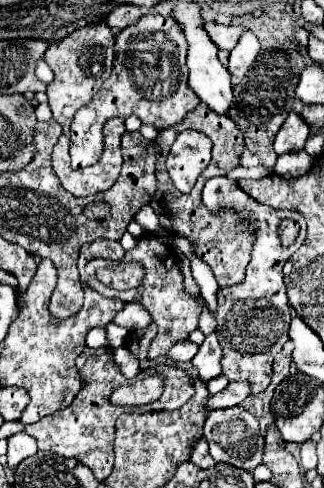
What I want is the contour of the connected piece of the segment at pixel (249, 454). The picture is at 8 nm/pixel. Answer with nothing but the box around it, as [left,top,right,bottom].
[204,407,264,471]

